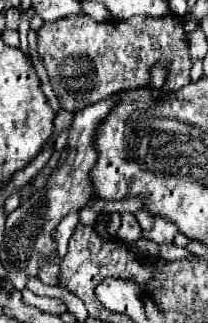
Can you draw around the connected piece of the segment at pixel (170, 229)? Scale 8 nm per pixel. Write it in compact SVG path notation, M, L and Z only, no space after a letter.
M164 216L156 218L156 224L150 232L144 232L144 238L150 238L158 244L164 244L164 242L172 242L172 238L178 234L178 228L176 224L170 224L170 220L166 220Z

